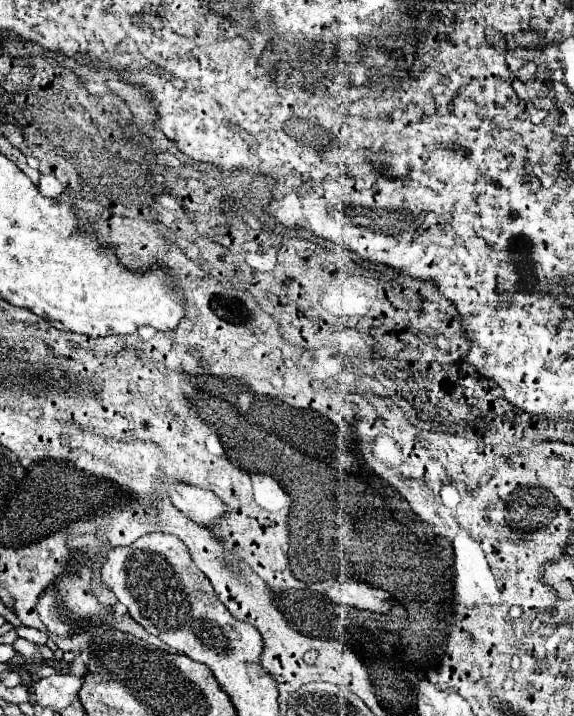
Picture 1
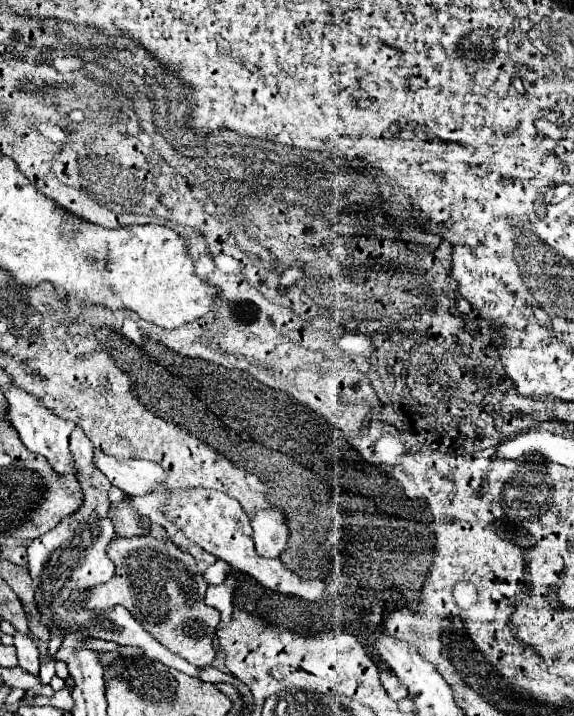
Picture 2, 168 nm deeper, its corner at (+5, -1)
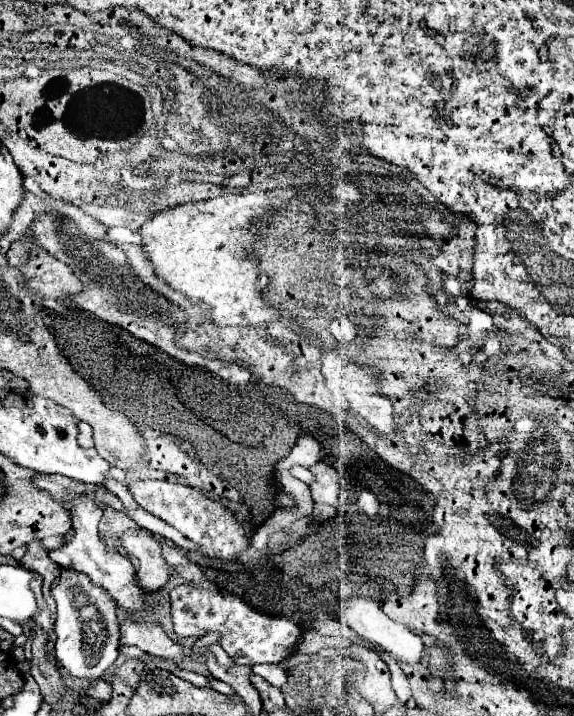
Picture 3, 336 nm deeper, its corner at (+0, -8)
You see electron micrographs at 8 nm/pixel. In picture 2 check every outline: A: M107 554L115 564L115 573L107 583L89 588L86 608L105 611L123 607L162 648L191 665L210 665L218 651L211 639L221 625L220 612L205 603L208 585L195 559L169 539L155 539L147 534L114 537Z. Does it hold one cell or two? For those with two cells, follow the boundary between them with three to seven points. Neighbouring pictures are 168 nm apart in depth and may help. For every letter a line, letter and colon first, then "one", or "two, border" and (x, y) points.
A: one

